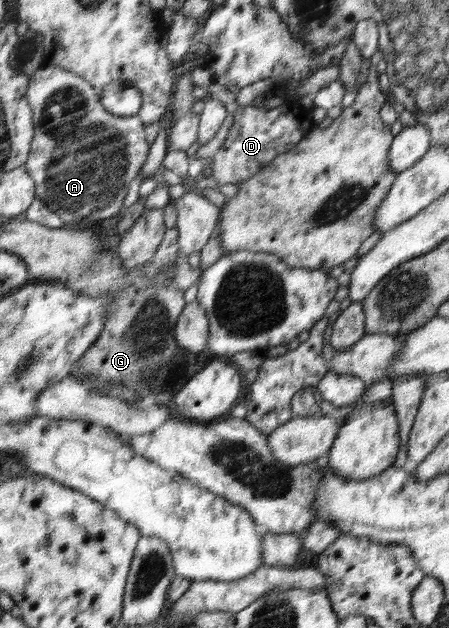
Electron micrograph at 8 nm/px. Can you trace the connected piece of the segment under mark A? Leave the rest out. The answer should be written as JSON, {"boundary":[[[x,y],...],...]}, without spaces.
{"boundary":[[[46,64],[32,77],[29,99],[35,112],[37,136],[26,167],[37,182],[37,197],[65,219],[67,227],[112,219],[122,206],[130,182],[144,167],[148,156],[150,144],[144,140],[141,118],[137,114],[124,117],[112,114],[101,105],[100,92],[96,92],[85,78],[52,64]]]}

